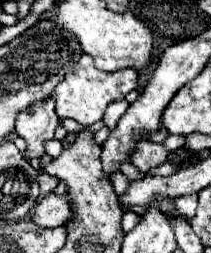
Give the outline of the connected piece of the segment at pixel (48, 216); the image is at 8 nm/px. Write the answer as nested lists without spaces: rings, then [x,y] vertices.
[[[51,192],[51,194],[47,194],[37,204],[31,220],[37,226],[43,226],[43,228],[55,228],[55,226],[65,224],[67,222],[67,216],[71,216],[67,196],[57,196],[57,194]]]

